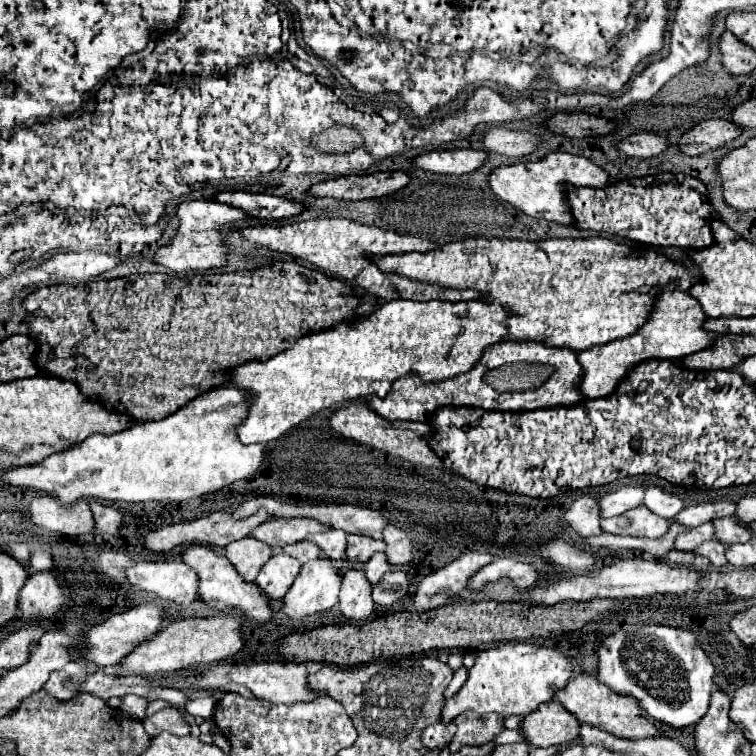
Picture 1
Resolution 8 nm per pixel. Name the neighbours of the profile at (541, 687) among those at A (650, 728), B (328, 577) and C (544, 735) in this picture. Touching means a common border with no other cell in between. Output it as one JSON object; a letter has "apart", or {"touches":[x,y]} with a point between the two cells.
{"A":{"touches":[561,688]},"B":"apart","C":{"touches":[538,707]}}

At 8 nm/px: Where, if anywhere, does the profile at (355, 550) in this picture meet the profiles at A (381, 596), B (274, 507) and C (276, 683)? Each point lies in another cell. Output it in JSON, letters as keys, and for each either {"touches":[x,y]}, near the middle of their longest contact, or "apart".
{"A":"apart","B":{"touches":[365,535]},"C":"apart"}

